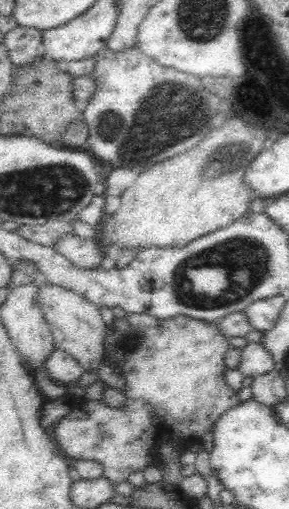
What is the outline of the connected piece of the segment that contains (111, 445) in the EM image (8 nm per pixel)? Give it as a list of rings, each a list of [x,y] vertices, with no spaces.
[[[125,312],[125,316],[115,317],[105,328],[101,360],[107,361],[117,373],[121,373],[125,390],[119,390],[124,395],[124,404],[111,407],[101,400],[85,400],[81,406],[75,406],[71,412],[60,417],[59,422],[49,430],[54,442],[70,462],[94,460],[99,463],[103,467],[103,477],[109,479],[113,486],[127,481],[131,472],[143,472],[148,466],[155,466],[161,456],[159,448],[164,444],[182,450],[182,453],[193,449],[211,432],[225,412],[240,404],[238,394],[227,385],[223,374],[227,368],[223,356],[230,347],[226,336],[221,334],[215,323],[185,315],[158,319],[149,313]]]

